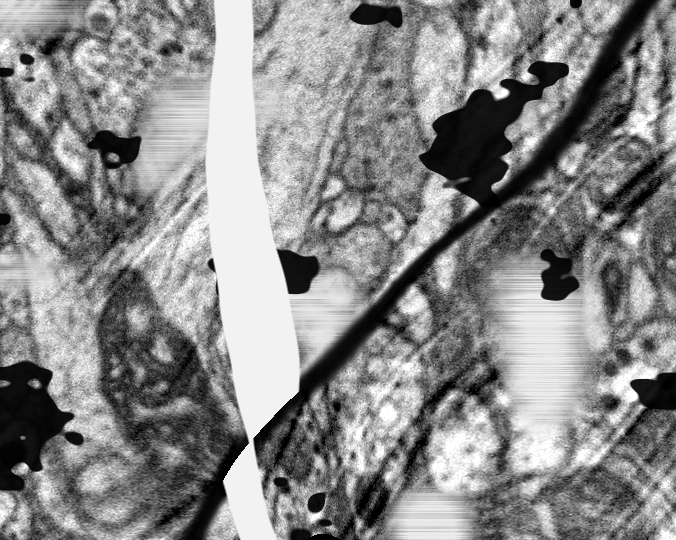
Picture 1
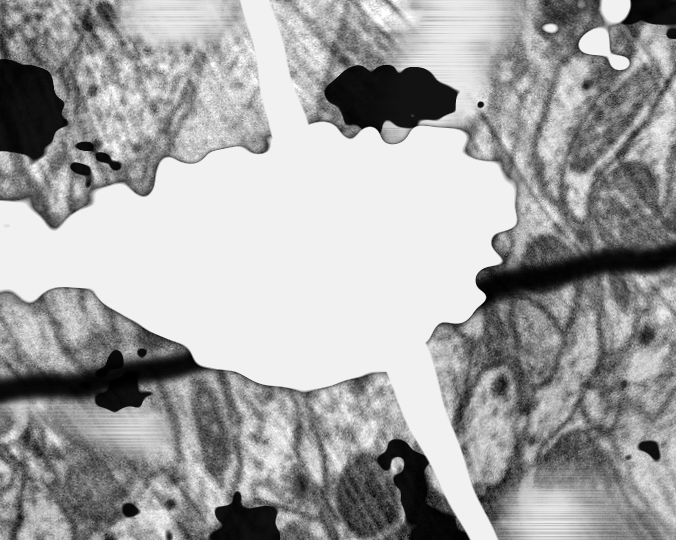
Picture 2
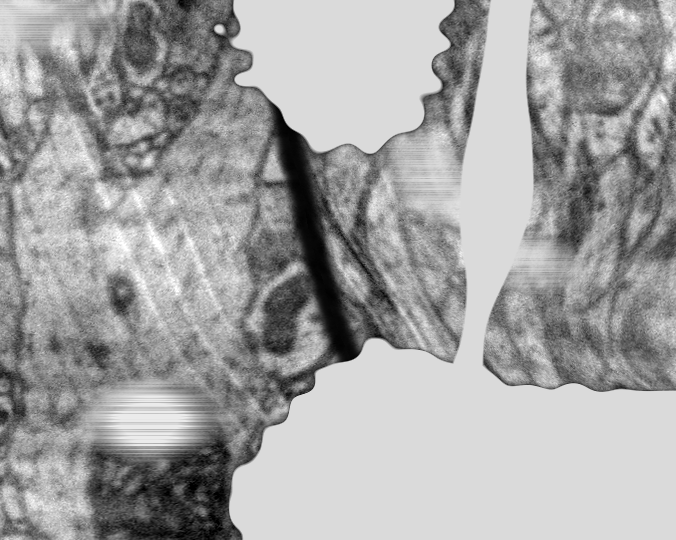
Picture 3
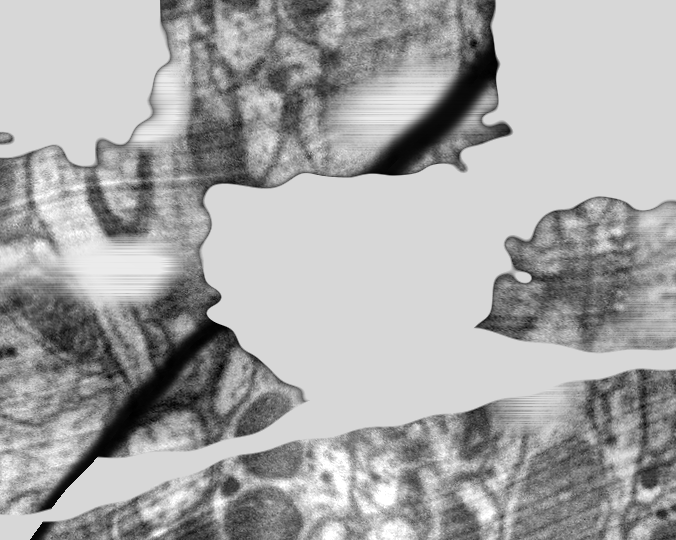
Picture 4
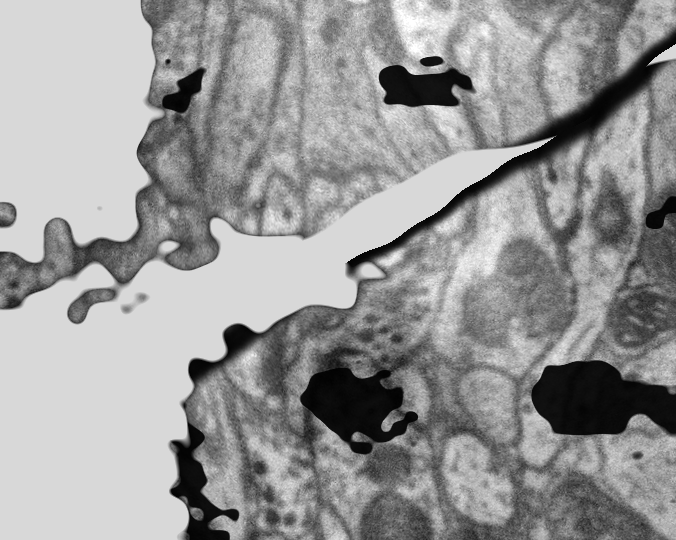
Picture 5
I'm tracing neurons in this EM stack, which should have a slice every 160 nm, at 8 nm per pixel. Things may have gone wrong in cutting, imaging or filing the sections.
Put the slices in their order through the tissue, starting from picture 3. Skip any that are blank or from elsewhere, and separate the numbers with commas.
3, 1, 2, 5, 4

